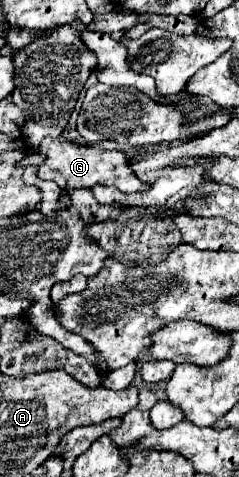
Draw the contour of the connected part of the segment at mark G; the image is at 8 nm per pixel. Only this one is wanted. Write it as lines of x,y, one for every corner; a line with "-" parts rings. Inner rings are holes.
61,137
57,139
43,139
39,151
47,157
39,165
39,177
55,181
63,191
67,189
92,188
97,185
117,187
123,193
137,193
147,191
149,185
137,179
137,175
131,171
129,161
121,151
95,149
95,147
81,147
75,143
69,143
-
117,169
117,171
115,171

